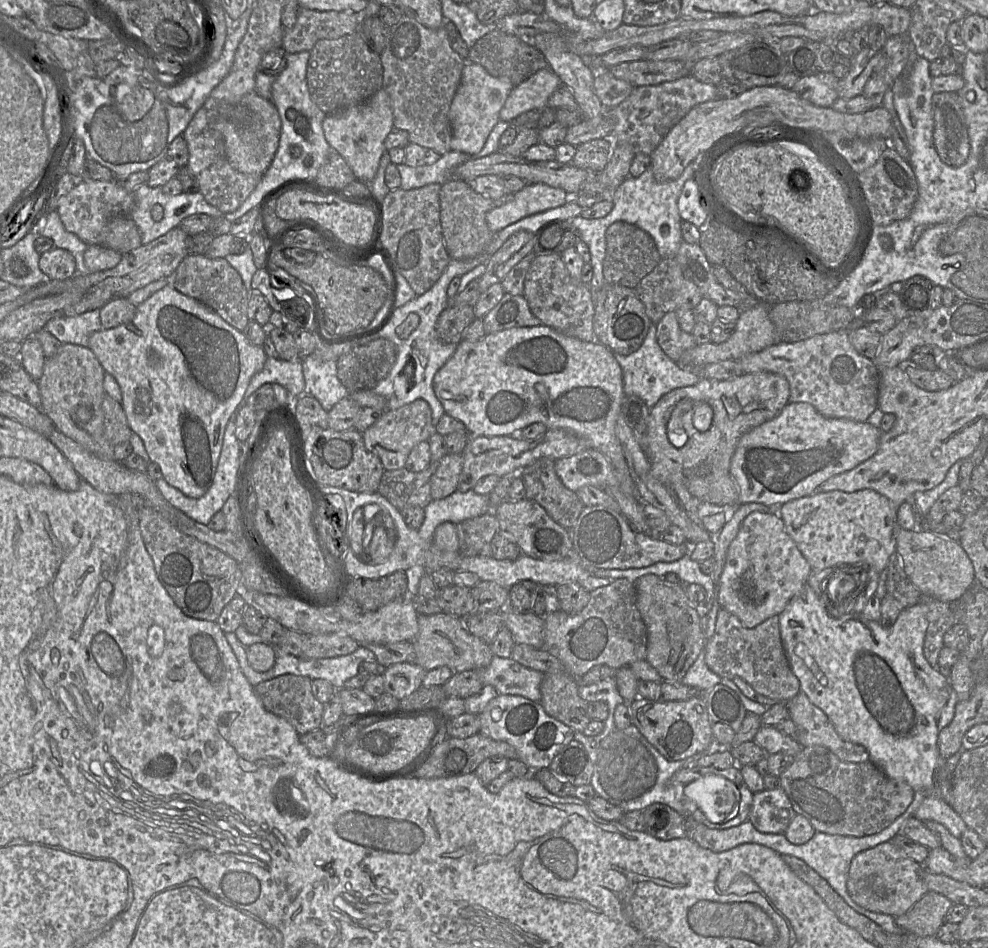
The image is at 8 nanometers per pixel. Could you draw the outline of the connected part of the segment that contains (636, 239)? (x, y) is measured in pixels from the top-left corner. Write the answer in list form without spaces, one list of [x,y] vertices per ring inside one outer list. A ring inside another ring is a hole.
[[[625,221],[613,223],[606,231],[606,256],[603,274],[607,284],[635,289],[662,260],[653,237],[640,227]]]

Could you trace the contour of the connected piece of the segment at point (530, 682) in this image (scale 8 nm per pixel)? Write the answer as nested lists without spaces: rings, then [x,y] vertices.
[[[495,656],[491,663],[479,670],[485,685],[492,685],[498,695],[518,695],[540,701],[543,672],[527,668],[511,657]]]

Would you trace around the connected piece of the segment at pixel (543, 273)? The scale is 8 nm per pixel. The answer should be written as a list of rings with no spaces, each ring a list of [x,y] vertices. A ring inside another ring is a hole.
[[[561,254],[537,255],[524,280],[524,297],[531,312],[543,325],[581,341],[595,341],[593,317],[594,293],[589,286],[571,278]]]

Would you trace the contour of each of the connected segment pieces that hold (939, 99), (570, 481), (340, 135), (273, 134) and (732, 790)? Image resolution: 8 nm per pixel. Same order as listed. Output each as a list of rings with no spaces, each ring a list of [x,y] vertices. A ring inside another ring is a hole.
[[[957,92],[934,93],[933,141],[941,160],[952,167],[963,165],[969,157],[968,127]]]
[[[594,449],[555,460],[555,471],[562,483],[575,493],[588,485],[603,489],[609,485],[620,487],[611,463]]]
[[[381,88],[363,103],[326,115],[322,125],[327,142],[345,159],[356,179],[370,183],[386,150],[384,140],[394,127],[392,103],[385,89]]]
[[[255,90],[245,95],[220,122],[226,155],[230,165],[239,172],[263,175],[272,163],[278,148],[281,119],[271,100],[261,97]]]
[[[707,774],[683,787],[683,796],[691,801],[713,823],[722,823],[734,817],[738,811],[740,792],[727,778]]]

